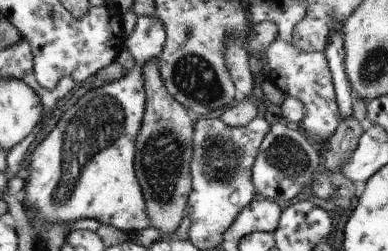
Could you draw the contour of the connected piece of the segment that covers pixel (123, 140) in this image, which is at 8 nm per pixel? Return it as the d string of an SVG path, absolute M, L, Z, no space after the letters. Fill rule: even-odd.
M139 16L126 49L136 65L123 77L85 93L32 154L24 188L28 217L38 229L47 222L90 218L129 234L149 228L143 187L136 177L136 145L146 107L141 69L164 49L167 34L154 16Z

